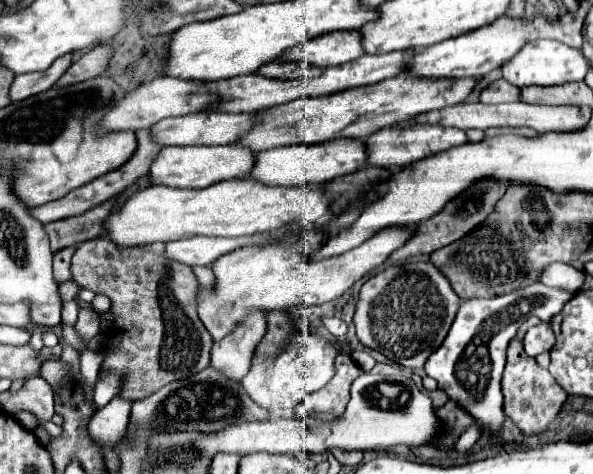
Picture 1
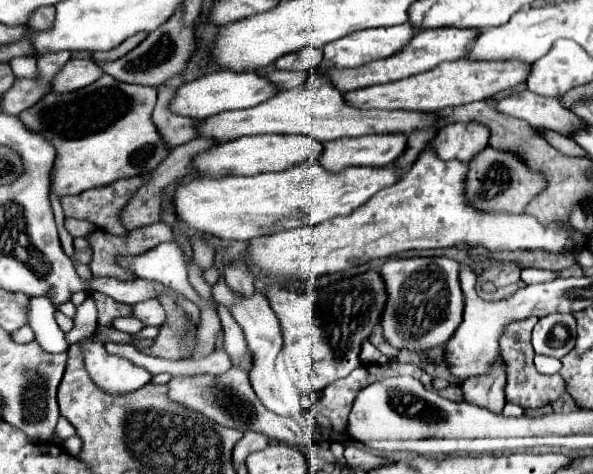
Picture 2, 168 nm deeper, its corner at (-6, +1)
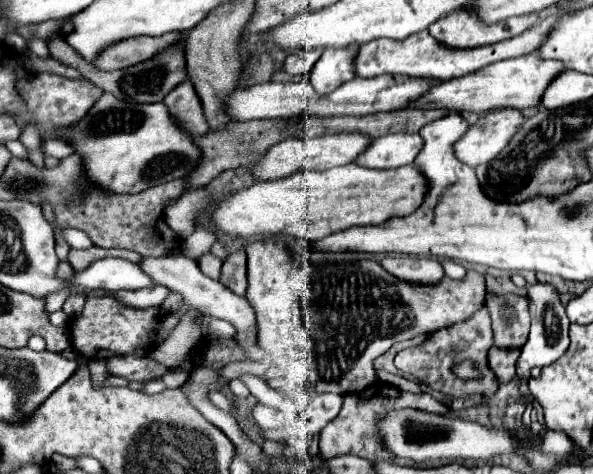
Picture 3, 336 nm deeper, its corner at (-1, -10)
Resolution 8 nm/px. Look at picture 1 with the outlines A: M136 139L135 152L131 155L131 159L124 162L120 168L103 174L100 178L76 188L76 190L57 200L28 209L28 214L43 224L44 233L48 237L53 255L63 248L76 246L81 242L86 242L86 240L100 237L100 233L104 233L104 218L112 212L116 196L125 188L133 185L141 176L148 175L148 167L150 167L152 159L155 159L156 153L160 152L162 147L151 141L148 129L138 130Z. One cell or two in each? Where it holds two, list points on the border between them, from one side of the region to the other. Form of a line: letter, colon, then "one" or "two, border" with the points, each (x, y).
A: two, border (115, 198), (112, 197), (101, 204), (87, 209), (83, 213), (49, 221), (43, 225)

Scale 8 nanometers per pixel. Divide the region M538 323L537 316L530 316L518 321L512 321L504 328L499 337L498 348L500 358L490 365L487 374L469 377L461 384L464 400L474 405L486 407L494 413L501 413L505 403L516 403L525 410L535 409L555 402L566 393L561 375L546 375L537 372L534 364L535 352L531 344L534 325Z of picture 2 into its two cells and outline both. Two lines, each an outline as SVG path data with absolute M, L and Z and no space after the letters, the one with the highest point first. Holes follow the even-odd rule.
M530 316L518 321L512 321L504 328L499 337L498 348L500 358L504 362L507 383L505 385L506 400L508 403L516 403L525 410L535 409L543 405L555 402L563 393L566 393L561 375L546 375L537 372L534 364L535 352L531 344L534 325L538 323L537 316Z
M502 358L490 365L487 374L469 377L461 384L464 400L472 402L474 405L486 407L494 413L501 413L505 407L506 393L505 385L507 374Z

